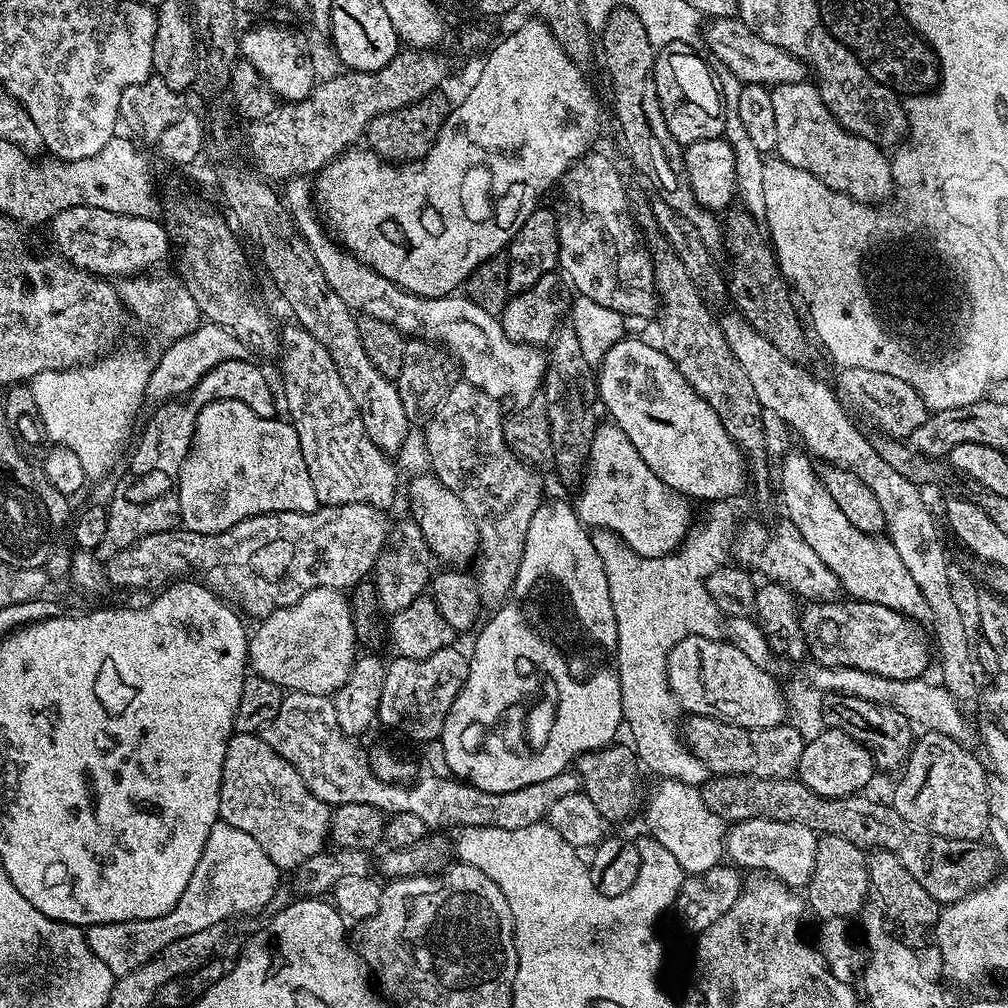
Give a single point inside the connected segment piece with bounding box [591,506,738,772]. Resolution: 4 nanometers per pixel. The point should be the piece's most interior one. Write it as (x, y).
(659, 600)

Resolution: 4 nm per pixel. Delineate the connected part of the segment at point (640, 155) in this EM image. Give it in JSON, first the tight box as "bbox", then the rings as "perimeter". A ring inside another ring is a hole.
{"bbox":[602,8,724,254],"perimeter":[[[617,8],[608,15],[602,35],[604,35],[604,68],[608,71],[608,80],[612,83],[612,108],[616,111],[616,124],[620,127],[620,136],[624,139],[624,148],[632,159],[632,164],[640,172],[652,179],[655,195],[666,206],[670,206],[686,222],[698,230],[702,242],[714,254],[724,248],[724,229],[721,217],[696,202],[694,190],[688,177],[684,175],[684,162],[676,139],[666,126],[662,106],[658,102],[658,90],[652,75],[656,69],[658,50],[646,34],[646,26],[638,14],[628,8]]]}

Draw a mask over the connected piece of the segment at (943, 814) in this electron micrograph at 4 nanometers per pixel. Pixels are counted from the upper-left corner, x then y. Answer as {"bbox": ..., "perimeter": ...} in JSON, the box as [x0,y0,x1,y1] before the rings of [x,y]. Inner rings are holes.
{"bbox":[890,732,989,840],"perimeter":[[[924,732],[913,743],[903,765],[904,777],[891,789],[890,803],[893,808],[910,822],[913,829],[929,832],[935,836],[945,836],[948,840],[980,840],[988,831],[988,778],[989,769],[985,761],[971,752],[967,743],[961,743],[946,734]]]}

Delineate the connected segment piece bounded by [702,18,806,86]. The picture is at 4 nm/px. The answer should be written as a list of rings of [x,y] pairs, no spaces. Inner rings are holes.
[[[716,18],[703,29],[702,36],[713,54],[721,60],[723,67],[733,72],[744,84],[779,86],[782,84],[803,84],[806,80],[806,65],[803,60],[781,52],[776,45],[766,42],[739,18]]]

